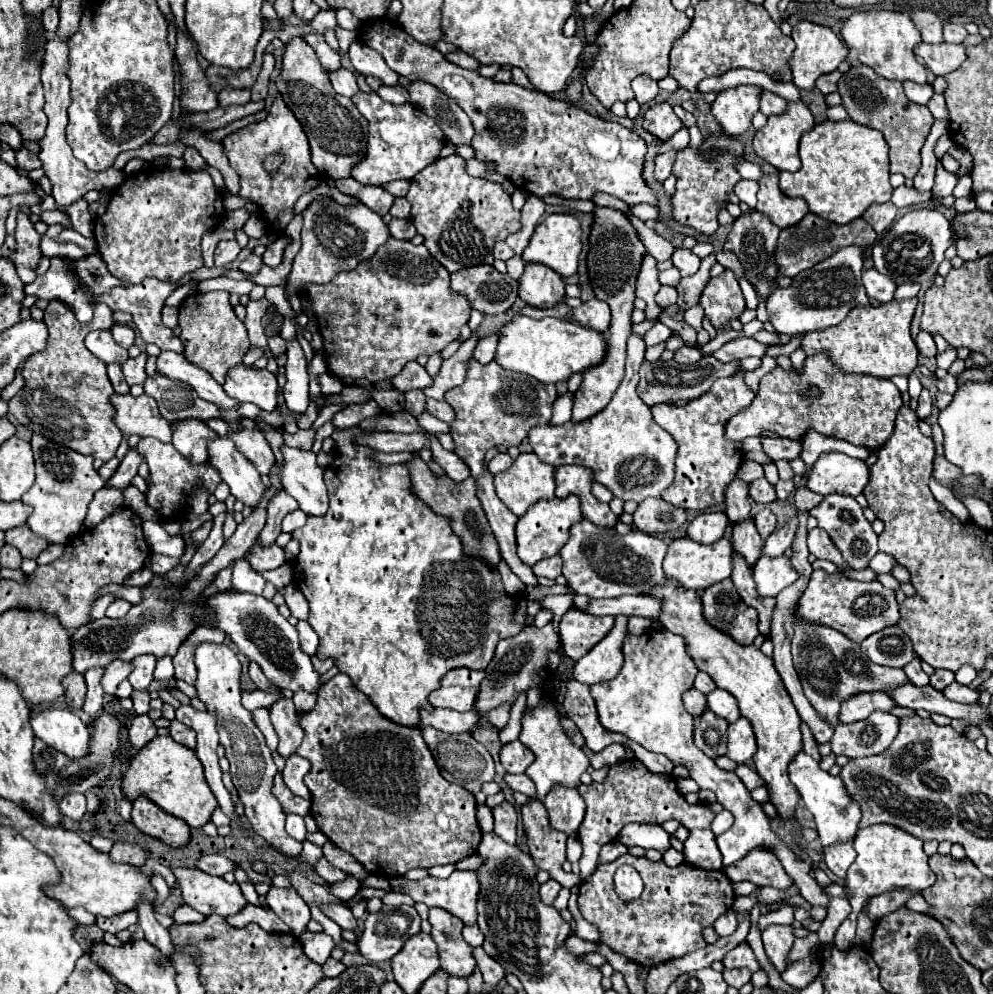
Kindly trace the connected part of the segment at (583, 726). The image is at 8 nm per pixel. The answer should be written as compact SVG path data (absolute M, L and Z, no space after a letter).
M569 679L567 681L567 693L565 693L565 701L563 707L569 715L569 719L573 719L579 727L579 731L583 733L583 737L587 739L587 747L591 751L601 751L611 743L623 743L627 737L605 731L597 719L597 709L595 709L595 701L589 693L589 687Z

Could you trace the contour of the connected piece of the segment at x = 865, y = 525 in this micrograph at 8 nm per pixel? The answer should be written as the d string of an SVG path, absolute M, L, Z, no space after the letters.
M829 495L821 501L821 505L813 507L809 511L811 517L815 517L819 521L819 527L825 529L829 533L829 537L833 539L833 543L837 545L837 549L845 555L845 561L855 569L867 569L869 559L879 551L877 549L877 533L873 531L871 523L865 519L861 505L853 499L853 497L845 497L845 495Z

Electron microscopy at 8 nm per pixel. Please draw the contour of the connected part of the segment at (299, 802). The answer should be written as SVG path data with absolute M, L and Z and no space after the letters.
M277 773L275 779L273 779L273 795L277 797L277 801L281 803L281 807L283 807L285 813L297 813L297 815L301 815L301 817L307 815L307 811L309 811L309 801L293 795L293 793L285 787L281 773Z

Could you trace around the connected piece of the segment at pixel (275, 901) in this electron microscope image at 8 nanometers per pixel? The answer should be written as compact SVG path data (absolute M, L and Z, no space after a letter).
M271 887L265 897L267 905L277 913L277 917L285 921L295 935L301 935L301 931L307 927L311 919L311 913L307 903L299 897L299 893L295 889Z

